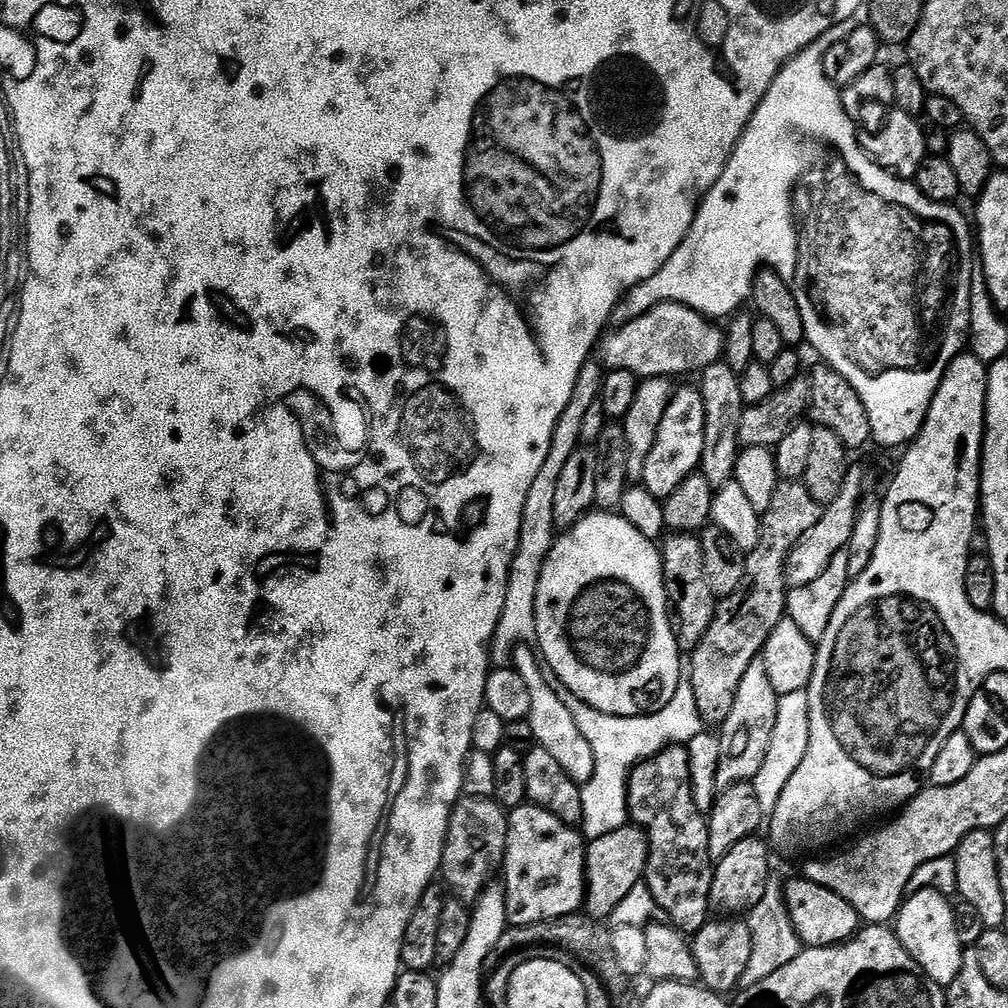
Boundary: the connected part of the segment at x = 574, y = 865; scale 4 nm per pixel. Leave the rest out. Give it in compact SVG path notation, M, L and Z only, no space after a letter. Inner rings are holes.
M525 802L519 808L511 809L502 865L509 925L577 915L586 904L585 851L585 837L573 825L562 823L545 808Z

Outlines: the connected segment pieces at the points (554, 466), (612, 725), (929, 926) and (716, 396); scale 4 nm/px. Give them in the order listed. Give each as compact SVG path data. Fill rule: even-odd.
M583 379L575 383L571 402L567 404L563 414L560 415L559 422L556 423L547 458L539 470L538 477L526 494L519 540L516 543L512 564L508 571L507 588L504 591L503 610L499 616L499 622L496 624L496 635L493 637L492 651L494 650L498 656L504 655L508 650L510 652L513 648L528 646L536 641L537 582L541 566L543 566L556 537L556 527L553 522L555 487L559 475L562 474L562 467L565 466L573 450L579 447L582 419L585 418L586 410L599 399L597 387L584 388L585 386Z
M681 682L668 705L662 710L651 712L649 716L611 716L594 710L566 687L561 687L559 694L578 730L582 730L582 738L590 742L590 750L594 752L594 774L580 790L582 832L589 841L593 841L629 823L628 776L633 768L643 760L658 755L663 748L686 746L699 732L705 731L706 725L698 714L694 690L688 682Z
M921 888L901 903L894 917L894 931L904 949L915 958L920 969L941 986L950 985L954 978L958 978L965 949L965 945L960 944L960 932L956 929L956 912L948 900L951 899L935 888Z
M719 360L710 367L704 368L699 380L698 391L703 398L704 417L706 418L700 471L712 486L717 488L727 483L735 473L738 455L735 426L740 420L744 403L741 398L739 375L729 367L727 361Z

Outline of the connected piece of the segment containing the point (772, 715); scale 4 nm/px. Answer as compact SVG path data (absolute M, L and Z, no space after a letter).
M762 663L751 664L739 683L734 706L719 729L720 757L718 758L717 789L723 790L738 783L755 780L762 762L766 762L766 750L770 750L770 734L777 718L776 694Z

